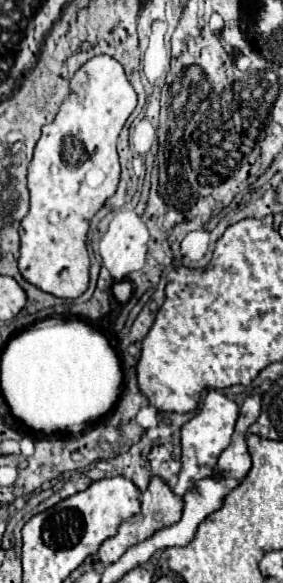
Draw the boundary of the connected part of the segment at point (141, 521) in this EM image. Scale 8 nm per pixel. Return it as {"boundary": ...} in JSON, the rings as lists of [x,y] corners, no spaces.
{"boundary":[[[153,476],[151,482],[149,482],[149,486],[147,486],[147,490],[149,490],[149,494],[151,494],[151,500],[141,500],[141,502],[143,502],[143,504],[141,504],[141,512],[135,514],[133,518],[121,522],[119,532],[117,532],[113,538],[105,540],[105,544],[101,544],[99,552],[91,558],[93,562],[101,562],[101,564],[117,562],[117,560],[125,554],[125,550],[127,550],[129,546],[133,546],[133,544],[137,544],[137,542],[141,542],[141,540],[153,536],[153,532],[157,532],[157,530],[161,530],[161,528],[165,528],[165,526],[175,524],[177,520],[181,520],[185,502],[183,502],[181,496],[177,496],[177,494],[169,488],[169,484],[167,484],[163,478]]]}

